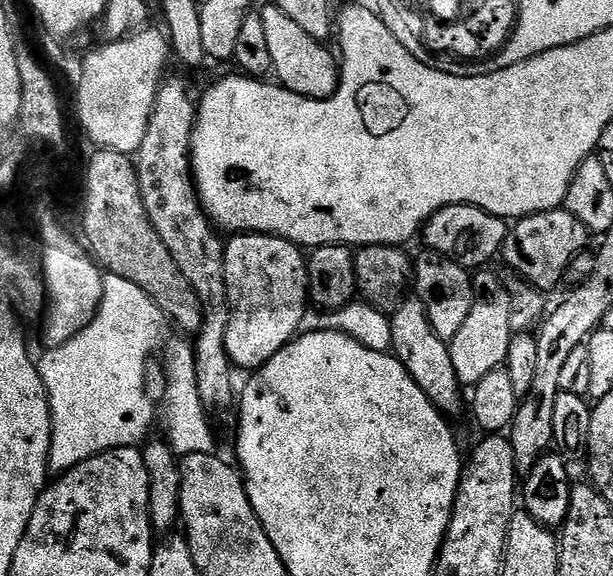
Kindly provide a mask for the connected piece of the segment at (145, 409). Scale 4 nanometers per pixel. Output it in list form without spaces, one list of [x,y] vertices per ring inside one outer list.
[[[108,273],[104,277],[102,301],[94,321],[90,321],[90,325],[86,325],[78,337],[66,341],[66,345],[48,347],[41,359],[39,356],[40,376],[52,410],[52,448],[48,454],[48,466],[53,472],[68,471],[82,461],[99,455],[101,451],[113,451],[115,447],[136,447],[145,442],[143,439],[152,427],[156,411],[152,408],[151,397],[144,392],[144,366],[152,351],[159,349],[167,327],[170,327],[170,323],[164,310],[151,296],[138,289],[134,281],[126,281],[126,277]]]

